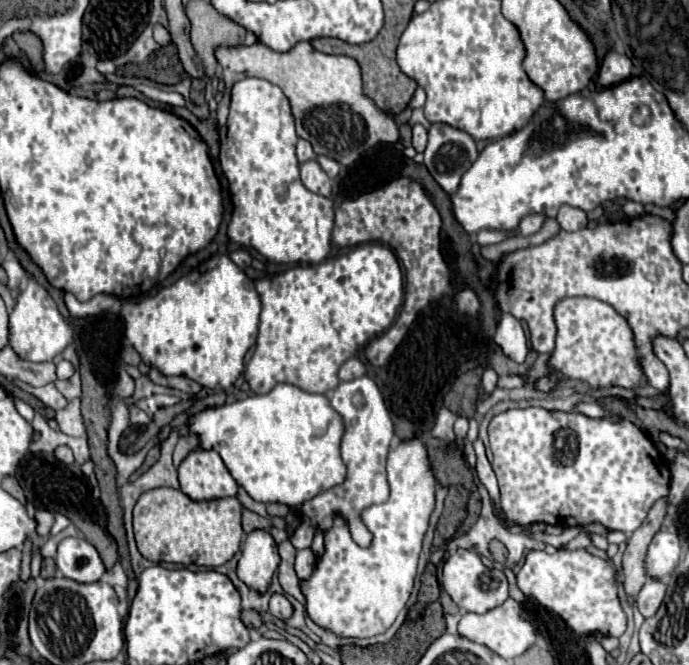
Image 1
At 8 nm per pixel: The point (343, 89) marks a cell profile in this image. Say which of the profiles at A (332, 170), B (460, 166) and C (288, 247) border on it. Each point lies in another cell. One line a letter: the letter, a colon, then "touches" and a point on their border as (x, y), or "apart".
A: touches (331, 158)
B: apart
C: touches (272, 85)

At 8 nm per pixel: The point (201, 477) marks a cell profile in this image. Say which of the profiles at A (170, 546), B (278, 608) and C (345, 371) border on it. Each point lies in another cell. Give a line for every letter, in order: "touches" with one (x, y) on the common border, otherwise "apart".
A: touches (203, 500)
B: apart
C: apart

